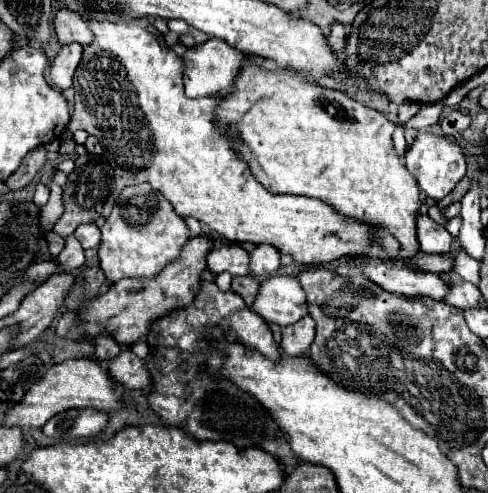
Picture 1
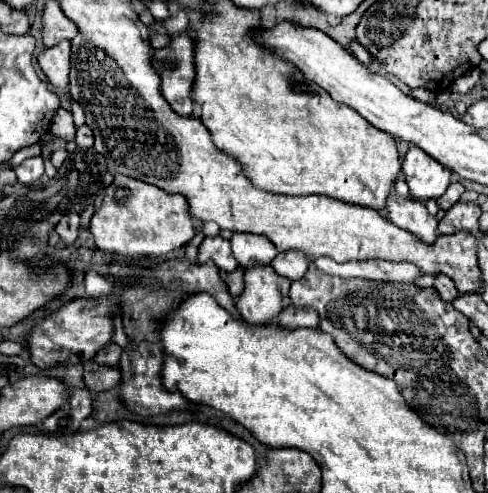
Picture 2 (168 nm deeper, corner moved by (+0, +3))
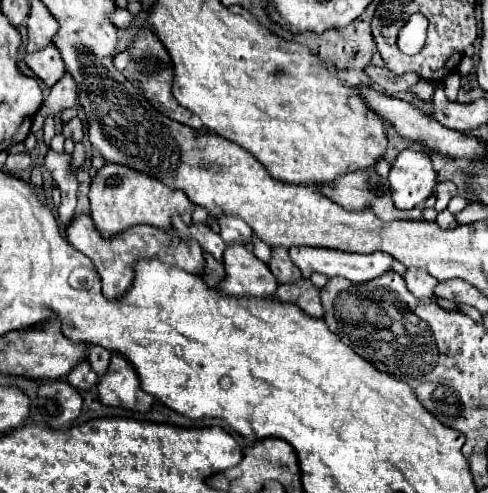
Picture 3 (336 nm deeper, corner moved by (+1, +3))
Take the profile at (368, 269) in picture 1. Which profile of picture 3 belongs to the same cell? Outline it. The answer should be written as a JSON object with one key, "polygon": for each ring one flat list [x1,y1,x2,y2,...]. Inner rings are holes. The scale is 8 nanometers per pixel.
{"polygon":[[292,247,292,263,308,279,312,273,322,273,326,277,344,277,352,283,366,283,388,271,394,259,382,253,346,253,322,247]]}

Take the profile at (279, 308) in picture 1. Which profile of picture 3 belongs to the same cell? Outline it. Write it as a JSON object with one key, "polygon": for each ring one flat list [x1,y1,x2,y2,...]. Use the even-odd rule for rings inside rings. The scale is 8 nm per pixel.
{"polygon":[[232,245,224,251,224,269,226,275,218,283,228,295,234,297,272,297,278,281,272,275,270,267,262,263,248,247]]}

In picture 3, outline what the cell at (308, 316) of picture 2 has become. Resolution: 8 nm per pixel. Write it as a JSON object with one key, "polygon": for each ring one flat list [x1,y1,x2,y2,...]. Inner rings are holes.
{"polygon":[[298,279,292,283,284,283,276,291,278,301,300,305,310,317,322,317,324,309,320,303,320,289,312,285,310,279]]}

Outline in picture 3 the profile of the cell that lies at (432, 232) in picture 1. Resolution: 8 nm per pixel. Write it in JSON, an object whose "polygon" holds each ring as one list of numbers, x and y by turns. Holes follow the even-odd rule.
{"polygon":[[374,169,368,171,354,171,354,173,346,173,346,175,338,175,334,181,330,183,322,183,320,193,326,195,328,199,332,199,334,203,338,203,340,207,348,209,348,211,360,211,360,209,374,209,376,217,382,221,394,221,394,219,408,219,408,221,420,221,422,219,422,211,418,207,408,209,408,211,400,211,394,207,392,199,390,199,390,187,388,187,388,179,376,175]]}

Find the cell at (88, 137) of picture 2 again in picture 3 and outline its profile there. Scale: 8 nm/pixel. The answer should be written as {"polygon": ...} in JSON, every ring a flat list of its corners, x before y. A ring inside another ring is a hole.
{"polygon":[[74,117,68,123,64,123,62,135,68,137,68,139,72,139,72,141,82,141,82,137,84,137,84,133,82,133,82,121,78,117]]}

